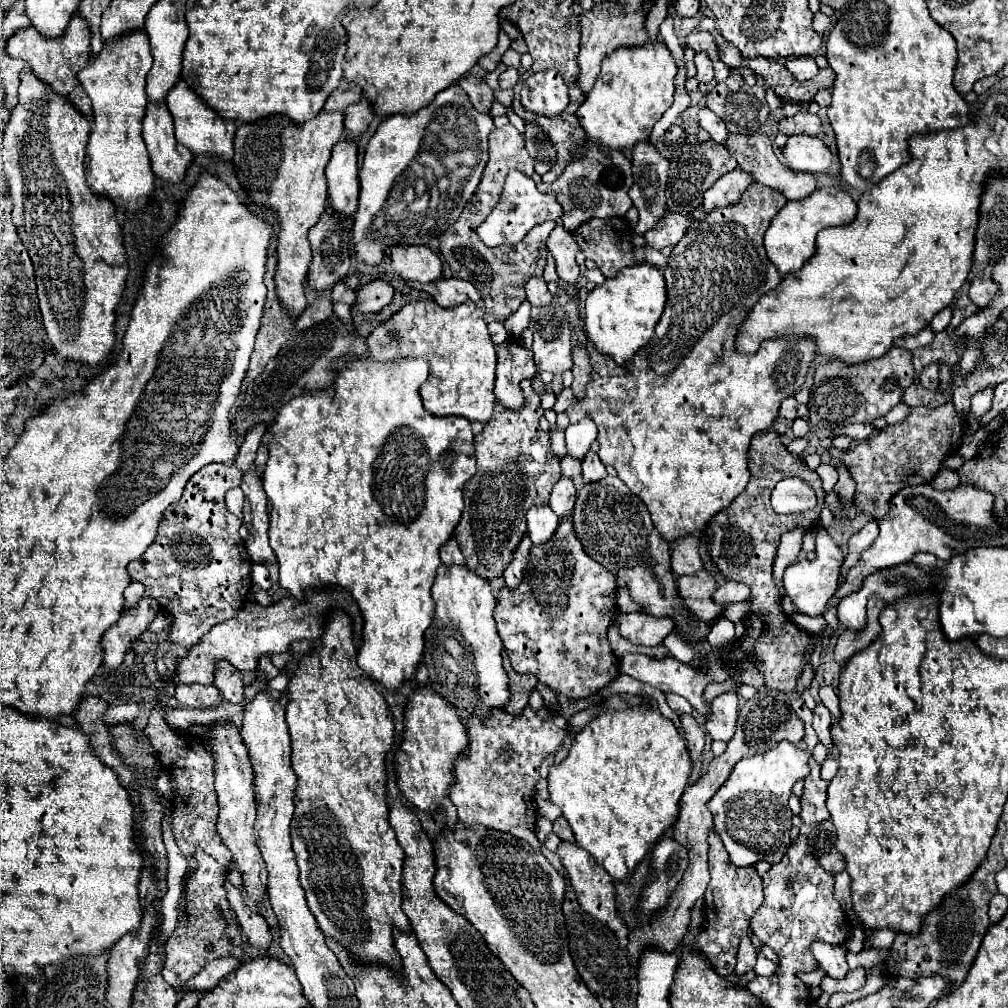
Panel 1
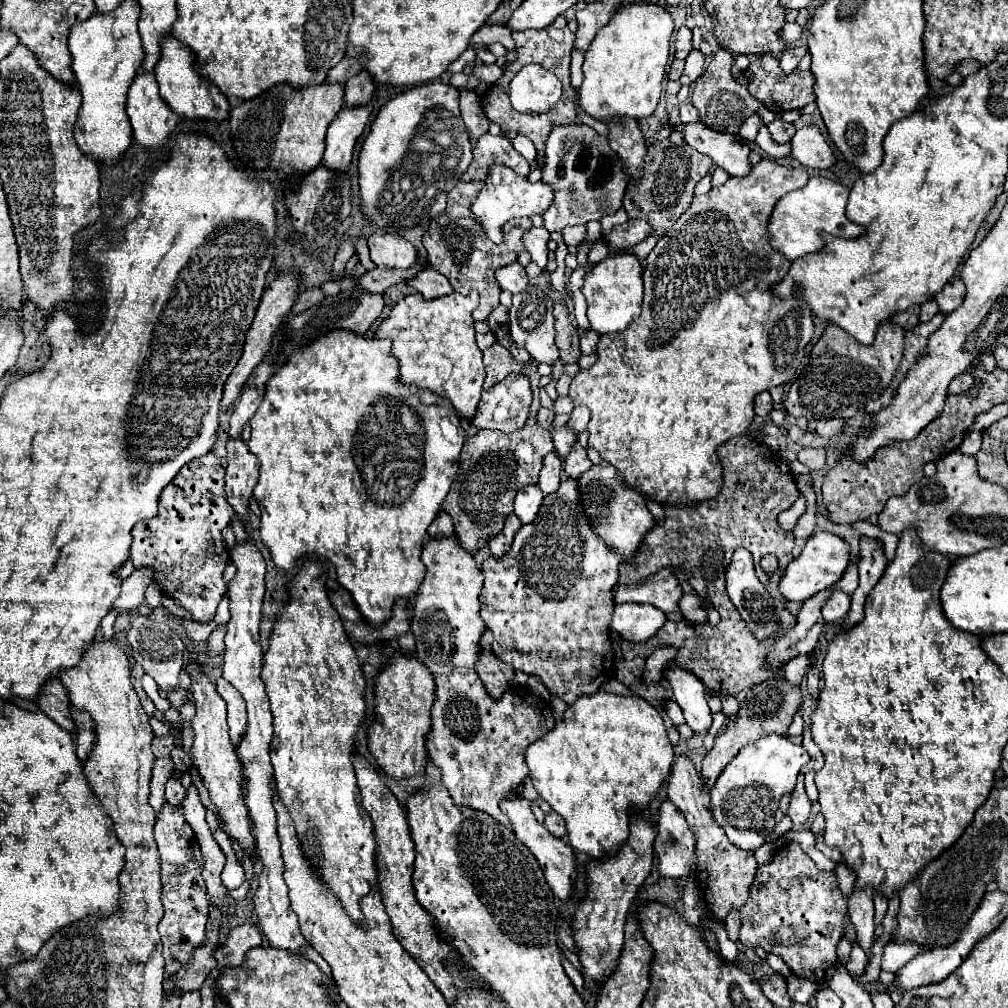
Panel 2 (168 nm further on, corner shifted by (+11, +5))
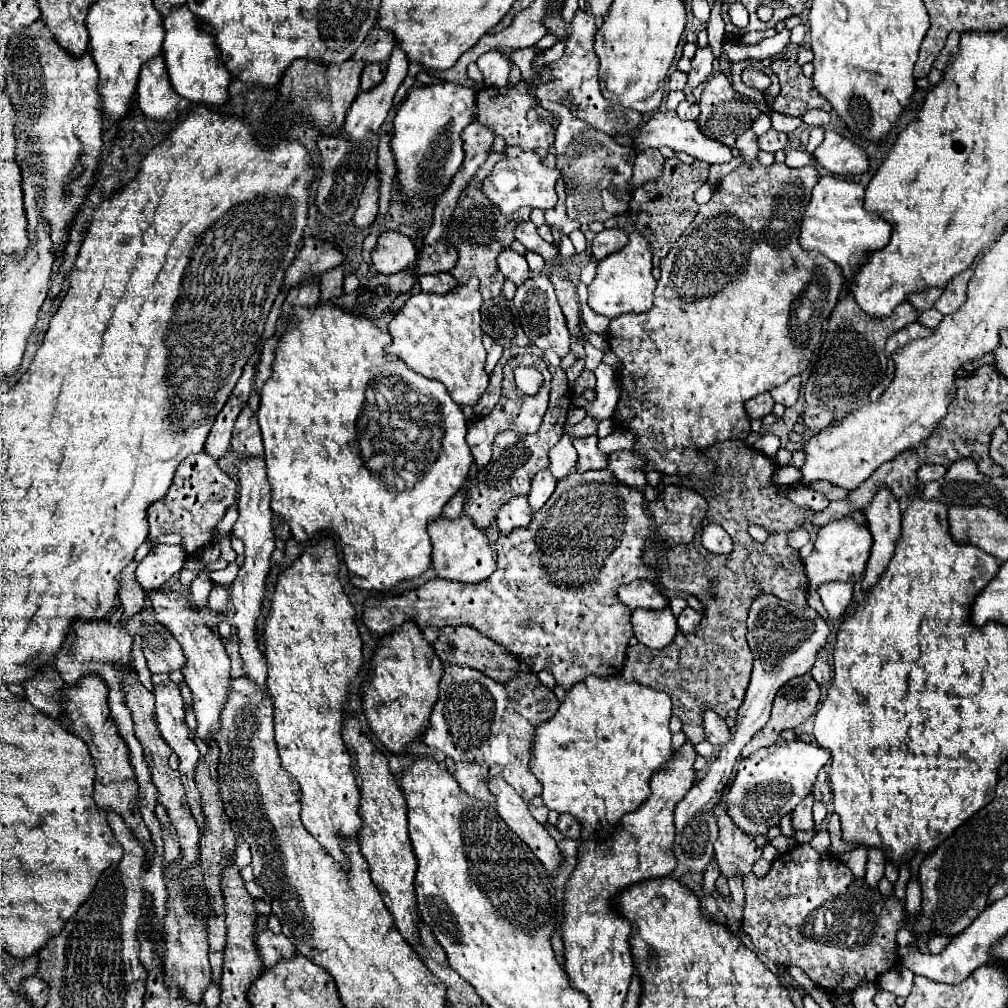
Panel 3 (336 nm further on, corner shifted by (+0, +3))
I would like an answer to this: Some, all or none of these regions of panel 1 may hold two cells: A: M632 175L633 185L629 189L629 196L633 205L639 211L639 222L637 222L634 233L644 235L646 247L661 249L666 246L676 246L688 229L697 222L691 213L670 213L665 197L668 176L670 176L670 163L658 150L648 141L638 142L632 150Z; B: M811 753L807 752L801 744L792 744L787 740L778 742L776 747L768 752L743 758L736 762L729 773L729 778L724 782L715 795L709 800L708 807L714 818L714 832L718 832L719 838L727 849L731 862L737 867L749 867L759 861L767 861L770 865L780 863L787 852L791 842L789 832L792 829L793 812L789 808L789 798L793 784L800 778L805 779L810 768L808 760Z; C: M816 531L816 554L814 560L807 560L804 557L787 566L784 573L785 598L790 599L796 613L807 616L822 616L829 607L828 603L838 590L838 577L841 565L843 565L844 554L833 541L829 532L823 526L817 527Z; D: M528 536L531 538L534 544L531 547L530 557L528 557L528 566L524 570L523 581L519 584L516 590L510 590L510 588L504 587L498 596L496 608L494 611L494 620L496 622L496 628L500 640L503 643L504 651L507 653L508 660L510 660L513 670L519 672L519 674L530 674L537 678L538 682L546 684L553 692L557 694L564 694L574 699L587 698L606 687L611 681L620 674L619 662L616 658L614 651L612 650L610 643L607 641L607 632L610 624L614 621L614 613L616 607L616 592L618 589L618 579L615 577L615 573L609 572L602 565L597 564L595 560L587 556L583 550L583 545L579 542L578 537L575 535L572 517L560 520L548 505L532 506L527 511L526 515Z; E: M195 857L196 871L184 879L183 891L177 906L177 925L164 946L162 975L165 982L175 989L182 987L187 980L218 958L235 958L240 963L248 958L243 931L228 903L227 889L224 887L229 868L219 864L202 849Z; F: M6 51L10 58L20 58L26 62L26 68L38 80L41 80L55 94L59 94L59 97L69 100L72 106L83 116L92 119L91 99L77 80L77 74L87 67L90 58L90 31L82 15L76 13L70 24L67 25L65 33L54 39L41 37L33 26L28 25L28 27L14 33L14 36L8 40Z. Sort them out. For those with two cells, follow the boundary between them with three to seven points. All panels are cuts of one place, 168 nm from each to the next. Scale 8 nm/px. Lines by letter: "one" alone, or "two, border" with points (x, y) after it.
A: two, border (670, 213), (667, 213), (643, 234)
B: one
C: one
D: two, border (560, 520), (558, 528), (545, 543), (534, 545)
E: one
F: one

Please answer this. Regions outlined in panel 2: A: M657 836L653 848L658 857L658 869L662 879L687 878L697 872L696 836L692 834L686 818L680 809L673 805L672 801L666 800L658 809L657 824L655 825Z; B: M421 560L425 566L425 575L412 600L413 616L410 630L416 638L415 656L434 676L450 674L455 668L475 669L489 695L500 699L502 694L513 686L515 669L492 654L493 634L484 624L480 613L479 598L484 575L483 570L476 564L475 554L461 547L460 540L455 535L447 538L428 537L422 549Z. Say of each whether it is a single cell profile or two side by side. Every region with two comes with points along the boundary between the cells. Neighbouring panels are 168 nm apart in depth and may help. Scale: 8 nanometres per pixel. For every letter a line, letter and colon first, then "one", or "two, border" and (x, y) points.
A: one
B: two, border (486, 627), (479, 639), (480, 652), (479, 657), (474, 663), (475, 668)

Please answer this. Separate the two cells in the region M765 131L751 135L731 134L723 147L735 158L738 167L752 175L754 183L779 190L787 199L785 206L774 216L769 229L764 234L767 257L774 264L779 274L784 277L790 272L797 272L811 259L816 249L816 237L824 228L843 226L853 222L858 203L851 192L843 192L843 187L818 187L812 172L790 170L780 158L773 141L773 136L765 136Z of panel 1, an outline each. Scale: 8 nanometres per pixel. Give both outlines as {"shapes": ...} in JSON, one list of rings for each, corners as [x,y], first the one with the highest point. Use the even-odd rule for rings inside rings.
{"shapes":[[[[765,131],[751,135],[731,134],[725,141],[723,147],[727,148],[730,156],[735,158],[738,167],[752,175],[754,183],[763,184],[768,188],[779,190],[787,201],[802,200],[807,198],[818,188],[816,177],[812,172],[795,172],[790,170],[780,158],[773,141],[773,136],[765,136]]],[[[818,187],[807,198],[788,201],[774,216],[764,234],[764,245],[767,257],[782,277],[790,272],[797,272],[806,264],[807,259],[813,257],[819,231],[853,222],[858,212],[858,203],[851,192],[847,194],[843,189],[845,188]]]]}

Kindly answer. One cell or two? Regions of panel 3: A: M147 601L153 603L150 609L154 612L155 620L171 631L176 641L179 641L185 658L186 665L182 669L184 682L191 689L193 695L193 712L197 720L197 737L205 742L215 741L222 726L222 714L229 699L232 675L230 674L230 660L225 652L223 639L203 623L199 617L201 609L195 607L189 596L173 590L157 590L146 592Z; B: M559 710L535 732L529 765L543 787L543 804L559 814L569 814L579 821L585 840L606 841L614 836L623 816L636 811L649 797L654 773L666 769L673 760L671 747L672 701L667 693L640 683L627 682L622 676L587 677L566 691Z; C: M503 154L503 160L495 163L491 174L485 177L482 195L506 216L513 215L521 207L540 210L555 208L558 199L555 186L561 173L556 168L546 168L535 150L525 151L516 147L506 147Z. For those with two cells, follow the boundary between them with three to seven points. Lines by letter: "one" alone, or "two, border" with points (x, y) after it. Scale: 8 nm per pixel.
A: one
B: one
C: one

